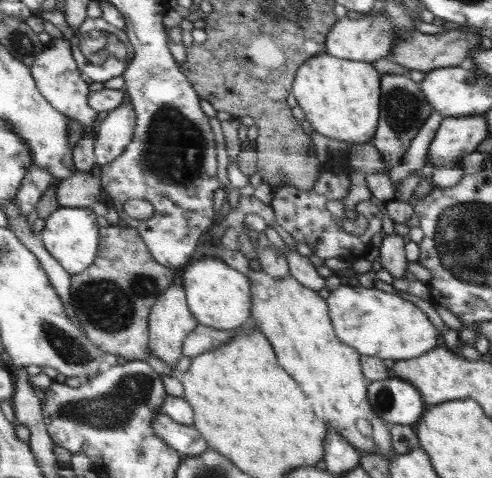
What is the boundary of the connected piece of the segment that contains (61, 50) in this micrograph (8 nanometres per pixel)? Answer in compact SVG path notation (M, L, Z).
M62 39L56 41L56 43L58 48L54 46L53 48L48 48L44 45L43 49L39 51L37 58L35 58L35 62L30 67L32 75L36 80L36 86L40 88L41 95L44 95L45 99L54 108L57 108L57 111L84 125L86 131L84 131L83 139L75 146L75 153L72 158L75 160L75 170L86 173L86 171L92 171L96 165L94 141L97 131L96 121L98 111L89 105L89 81L87 81L72 57L70 42Z

